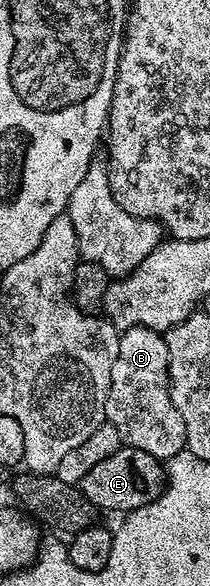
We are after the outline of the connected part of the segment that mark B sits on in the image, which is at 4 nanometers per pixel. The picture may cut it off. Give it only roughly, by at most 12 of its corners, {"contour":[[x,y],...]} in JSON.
{"contour":[[161,331],[121,333],[104,416],[161,460],[185,449]]}

